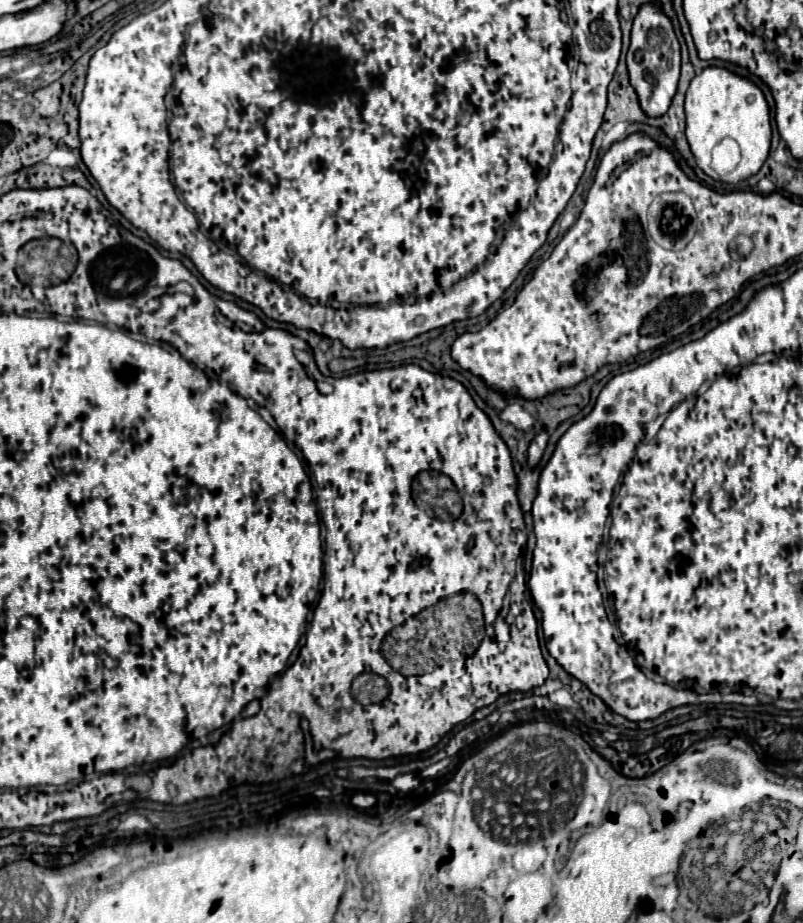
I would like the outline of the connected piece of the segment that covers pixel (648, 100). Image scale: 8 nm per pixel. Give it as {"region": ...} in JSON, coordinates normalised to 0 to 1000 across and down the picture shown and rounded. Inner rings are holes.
{"region":[[[817,3],[800,5],[790,21],[787,47],[780,60],[780,70],[785,79],[785,92],[790,94],[797,109],[797,118],[807,127],[824,127],[832,120],[837,105],[842,101],[847,81],[847,49],[834,21],[824,16]]]}

